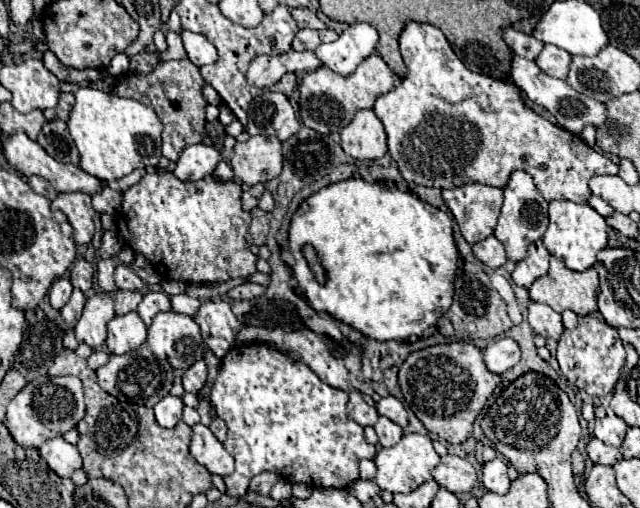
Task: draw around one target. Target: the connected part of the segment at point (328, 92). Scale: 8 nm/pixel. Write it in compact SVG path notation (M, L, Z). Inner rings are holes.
M376 52L368 58L364 58L360 62L360 66L356 68L356 72L352 72L350 76L340 76L340 74L332 72L330 68L320 66L314 72L308 72L302 78L302 82L298 84L300 116L308 128L312 128L320 134L340 132L354 118L356 110L372 108L374 100L380 94L386 94L394 88L394 82L396 82L394 72L386 66L386 62Z

